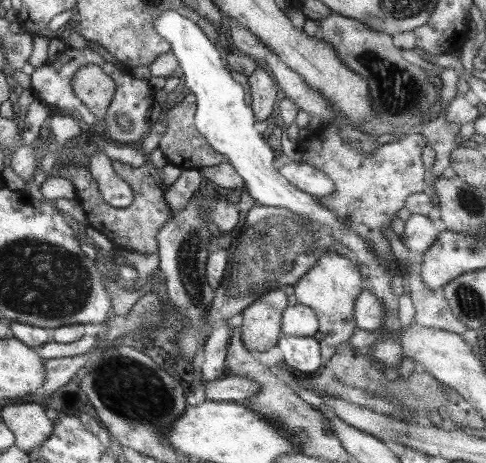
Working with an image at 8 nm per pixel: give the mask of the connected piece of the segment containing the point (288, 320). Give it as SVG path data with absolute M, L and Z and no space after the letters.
M294 302L283 314L282 333L287 336L313 337L318 330L318 318L310 307Z

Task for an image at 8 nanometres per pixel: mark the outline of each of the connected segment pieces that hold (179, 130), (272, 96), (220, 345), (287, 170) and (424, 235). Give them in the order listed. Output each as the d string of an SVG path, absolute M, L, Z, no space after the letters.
M187 94L177 106L167 110L167 122L164 125L166 131L158 144L158 148L167 160L167 163L174 164L180 171L200 169L218 164L225 165L224 156L219 154L218 151L215 151L194 126L196 106L197 104L195 103L193 94Z
M258 65L248 77L249 96L251 97L251 110L254 111L255 119L259 122L266 120L273 110L273 104L280 98L278 86L268 71Z
M224 322L216 324L203 342L203 360L201 361L201 382L220 379L225 372L224 360L229 344L231 328Z
M292 161L284 163L279 169L279 175L283 176L291 186L299 191L311 194L316 198L325 197L335 192L335 186L318 168L310 166L309 163Z
M411 213L404 222L404 227L402 243L411 253L421 257L433 244L442 226L438 221L432 219L432 216Z

